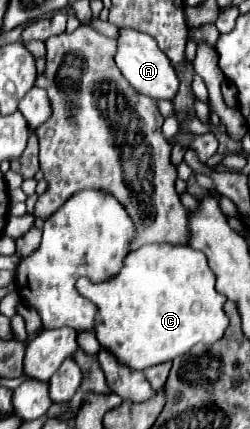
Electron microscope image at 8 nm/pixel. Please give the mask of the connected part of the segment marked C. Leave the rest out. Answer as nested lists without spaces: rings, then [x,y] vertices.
[[[141,246],[125,256],[125,266],[113,280],[93,284],[87,278],[79,278],[77,290],[97,306],[93,332],[99,346],[133,370],[175,360],[199,342],[213,344],[221,340],[229,326],[223,310],[227,298],[215,290],[215,274],[205,254],[191,246]]]

